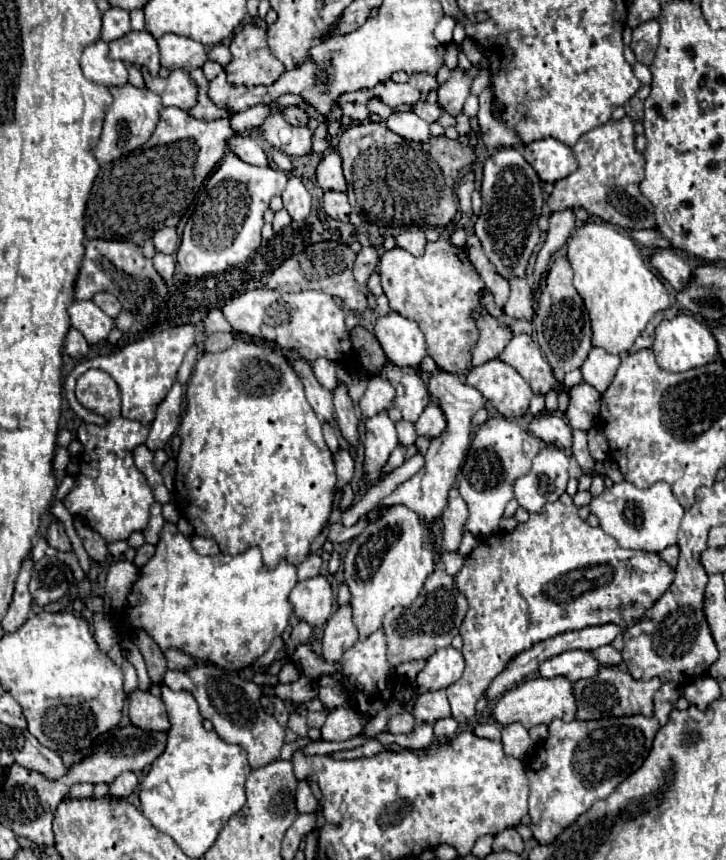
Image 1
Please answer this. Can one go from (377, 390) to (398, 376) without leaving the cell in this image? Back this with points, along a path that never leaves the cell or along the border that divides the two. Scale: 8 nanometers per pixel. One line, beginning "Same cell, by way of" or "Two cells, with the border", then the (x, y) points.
Two cells, with the border (379, 374), (385, 380), (388, 380), (393, 385), (393, 388), (396, 390), (396, 398), (393, 398), (393, 404), (399, 410), (401, 410), (403, 420)

